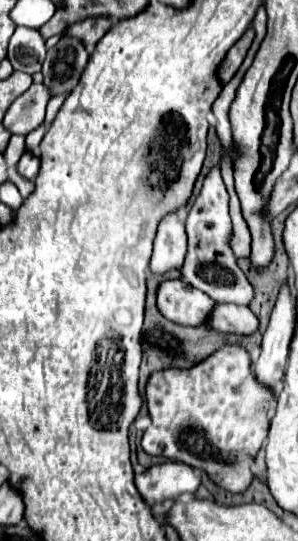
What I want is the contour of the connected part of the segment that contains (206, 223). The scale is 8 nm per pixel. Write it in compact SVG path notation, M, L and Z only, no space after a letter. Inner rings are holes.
M214 166L208 176L204 178L202 190L196 196L188 220L186 220L186 234L188 234L188 252L184 264L180 266L180 278L192 288L202 290L214 302L232 302L232 304L248 304L254 296L254 290L242 270L236 264L236 258L228 246L232 234L232 222L229 215L229 195L220 176L220 166Z

